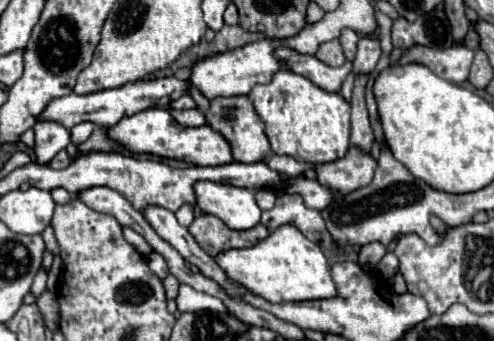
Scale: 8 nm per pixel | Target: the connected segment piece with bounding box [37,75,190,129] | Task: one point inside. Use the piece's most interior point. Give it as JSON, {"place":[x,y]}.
{"place":[107,107]}

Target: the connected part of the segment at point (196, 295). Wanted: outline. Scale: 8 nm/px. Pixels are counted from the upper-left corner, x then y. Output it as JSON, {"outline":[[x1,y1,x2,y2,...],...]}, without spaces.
{"outline":[[180,285,180,293,176,297,176,303,182,313,184,311,202,311,202,309,212,309,216,313,228,313,226,305,218,297,208,295,208,293,200,293,200,291,192,289,190,285]]}

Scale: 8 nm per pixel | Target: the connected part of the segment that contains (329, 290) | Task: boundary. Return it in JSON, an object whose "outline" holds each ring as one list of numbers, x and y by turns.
{"outline":[[294,225,278,227,268,239,260,241,260,245,254,245,252,249,230,249,228,253,220,253,216,261,226,273,232,273,234,281,240,281,240,285,272,303,330,299,338,295,322,249,306,239]]}

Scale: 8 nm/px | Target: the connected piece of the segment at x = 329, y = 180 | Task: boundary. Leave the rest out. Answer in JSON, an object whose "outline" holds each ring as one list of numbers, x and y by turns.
{"outline":[[350,149,340,161,316,165,318,181,324,181,338,197,368,185,374,177,374,169,376,161,370,155,360,153,360,149]]}

